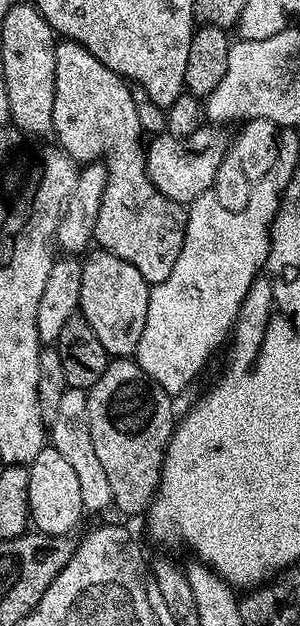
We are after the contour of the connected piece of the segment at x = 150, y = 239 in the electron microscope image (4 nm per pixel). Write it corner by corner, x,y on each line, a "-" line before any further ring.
67,39
57,44
52,133
60,140
59,148
78,163
96,163
102,159
103,164
107,165
105,193
93,229
95,244
107,253
118,255
118,259
126,259
126,263
134,263
134,267
142,271
149,286
154,286
169,277
170,271
174,271
174,263
178,263
184,232
188,226
188,215
185,206
162,195
154,187
148,173
146,145
143,140
140,142
142,113
136,108
129,82
107,60
99,61
88,49
91,48
87,44

